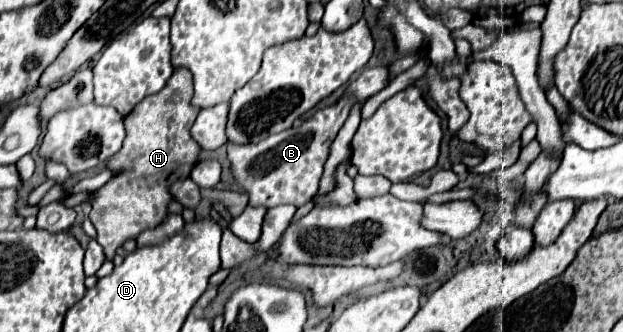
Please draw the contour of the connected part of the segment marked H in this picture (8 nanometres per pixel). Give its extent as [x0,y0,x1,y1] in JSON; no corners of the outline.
[65,67,202,259]

